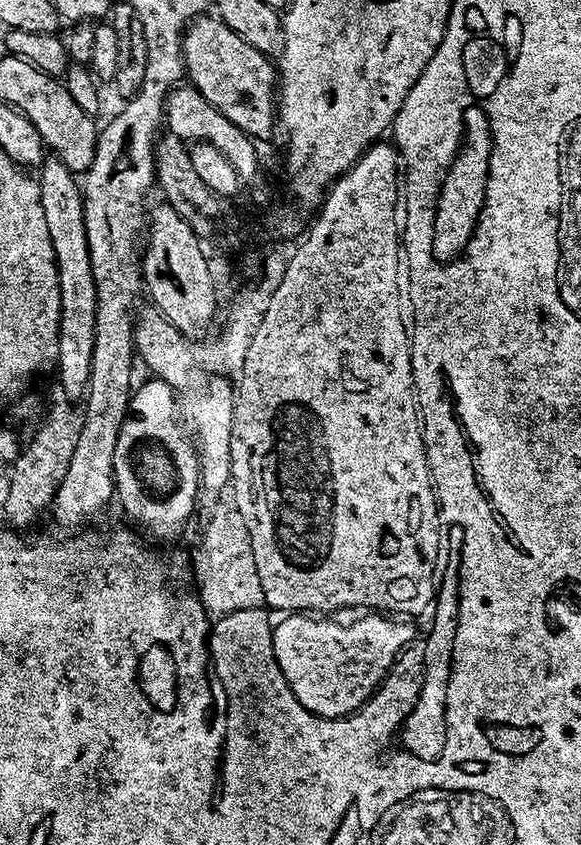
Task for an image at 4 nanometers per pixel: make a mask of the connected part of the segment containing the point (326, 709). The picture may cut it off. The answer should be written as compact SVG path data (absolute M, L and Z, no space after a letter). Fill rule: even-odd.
M305 613L285 615L273 625L275 660L291 692L316 716L343 719L375 695L397 656L414 638L409 621L369 613L350 624Z

